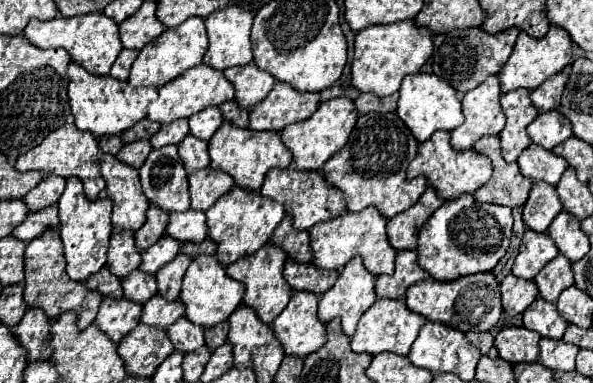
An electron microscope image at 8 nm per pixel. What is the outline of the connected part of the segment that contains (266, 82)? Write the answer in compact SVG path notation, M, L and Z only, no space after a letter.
M248 63L244 67L236 65L234 69L226 69L224 75L234 83L236 89L234 99L246 109L260 103L276 83L276 79L270 77L270 73L256 69L254 63Z

